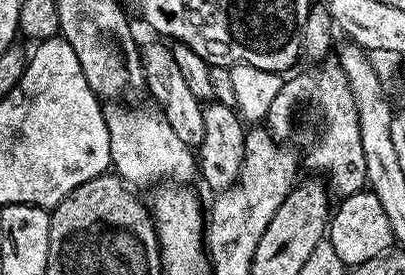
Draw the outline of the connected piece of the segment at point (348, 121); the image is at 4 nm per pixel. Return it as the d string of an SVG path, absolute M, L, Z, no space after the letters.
M328 59L319 67L312 67L309 73L300 73L297 77L289 76L285 80L282 91L274 103L270 103L270 111L266 118L266 128L277 141L284 143L296 129L296 116L300 109L312 109L314 116L320 120L320 134L312 141L308 154L303 154L305 166L317 169L326 178L326 184L337 198L343 199L361 192L368 185L366 171L366 155L362 151L362 131L358 127L358 107L354 103L354 95L350 91L350 83L346 79L343 67L335 60Z

